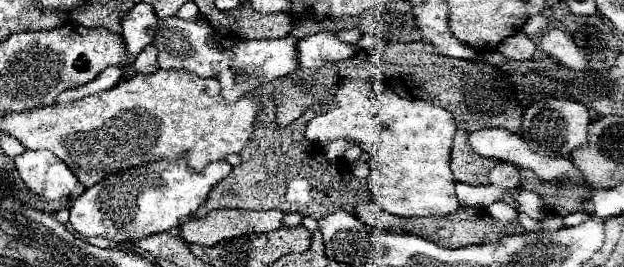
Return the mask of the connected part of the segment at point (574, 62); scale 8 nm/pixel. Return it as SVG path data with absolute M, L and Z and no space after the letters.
M548 30L540 34L540 46L542 50L556 58L562 66L570 70L586 70L588 68L588 52L584 48L578 48L572 36L560 32L560 30Z

